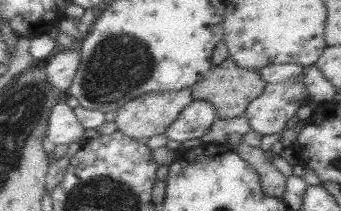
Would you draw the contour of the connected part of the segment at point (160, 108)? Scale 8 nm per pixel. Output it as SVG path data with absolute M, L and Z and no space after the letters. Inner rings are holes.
M186 87L178 91L158 91L140 95L116 110L116 128L136 140L144 141L152 136L165 135L168 127L182 114L186 106L194 101L192 92L192 87Z

